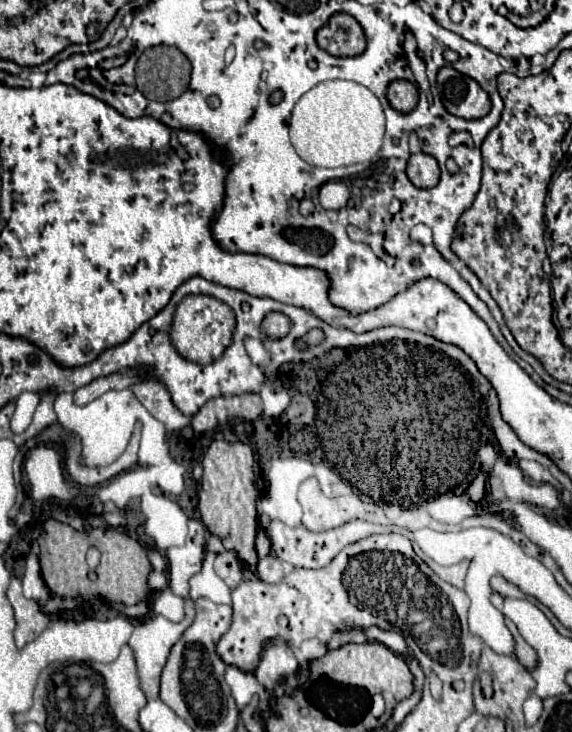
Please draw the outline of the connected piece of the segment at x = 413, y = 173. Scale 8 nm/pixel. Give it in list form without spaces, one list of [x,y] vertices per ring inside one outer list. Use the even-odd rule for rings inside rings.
[[[424,152],[410,156],[406,174],[408,174],[410,182],[418,188],[434,188],[440,180],[438,162],[430,154],[424,154]]]

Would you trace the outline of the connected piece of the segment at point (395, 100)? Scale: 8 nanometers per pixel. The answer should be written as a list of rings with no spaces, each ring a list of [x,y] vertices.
[[[394,80],[388,86],[388,102],[398,112],[410,112],[418,104],[418,86],[408,80]]]

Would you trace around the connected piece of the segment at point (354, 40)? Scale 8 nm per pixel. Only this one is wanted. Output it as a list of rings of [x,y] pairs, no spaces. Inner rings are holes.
[[[338,12],[316,32],[316,42],[332,56],[358,56],[366,48],[362,26],[350,14]]]

